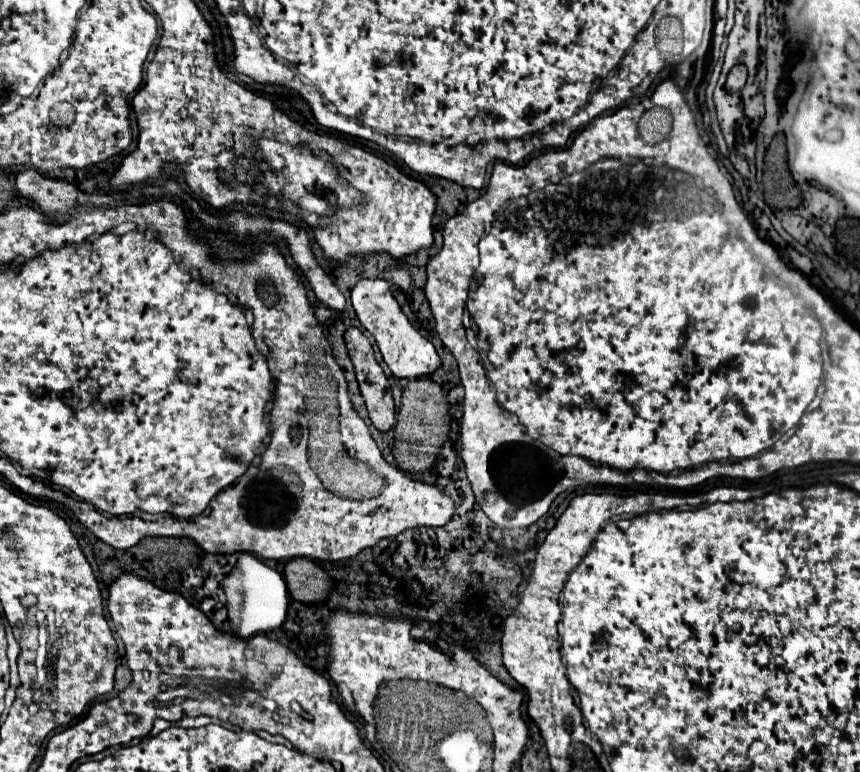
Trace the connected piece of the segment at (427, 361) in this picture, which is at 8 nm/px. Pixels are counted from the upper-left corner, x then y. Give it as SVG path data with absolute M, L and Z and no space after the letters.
M361 280L353 290L351 290L351 302L357 312L357 318L361 320L363 328L375 338L381 356L393 376L397 378L423 378L431 376L441 368L441 358L435 350L435 346L423 338L407 320L403 310L399 308L397 300L393 298L389 284L385 280Z

